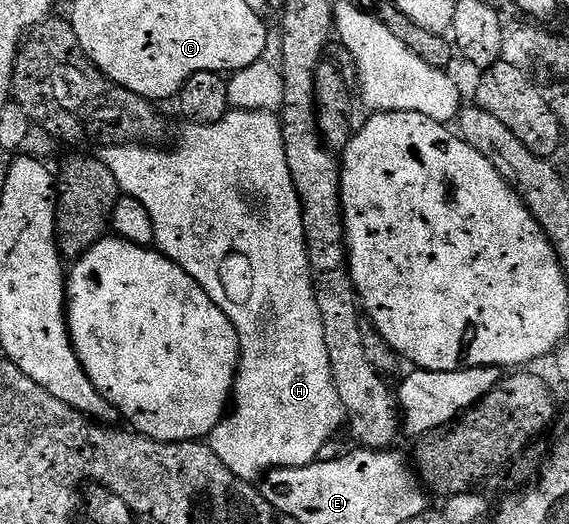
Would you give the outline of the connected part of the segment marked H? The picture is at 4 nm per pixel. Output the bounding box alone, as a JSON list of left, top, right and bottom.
[104,109,346,481]

